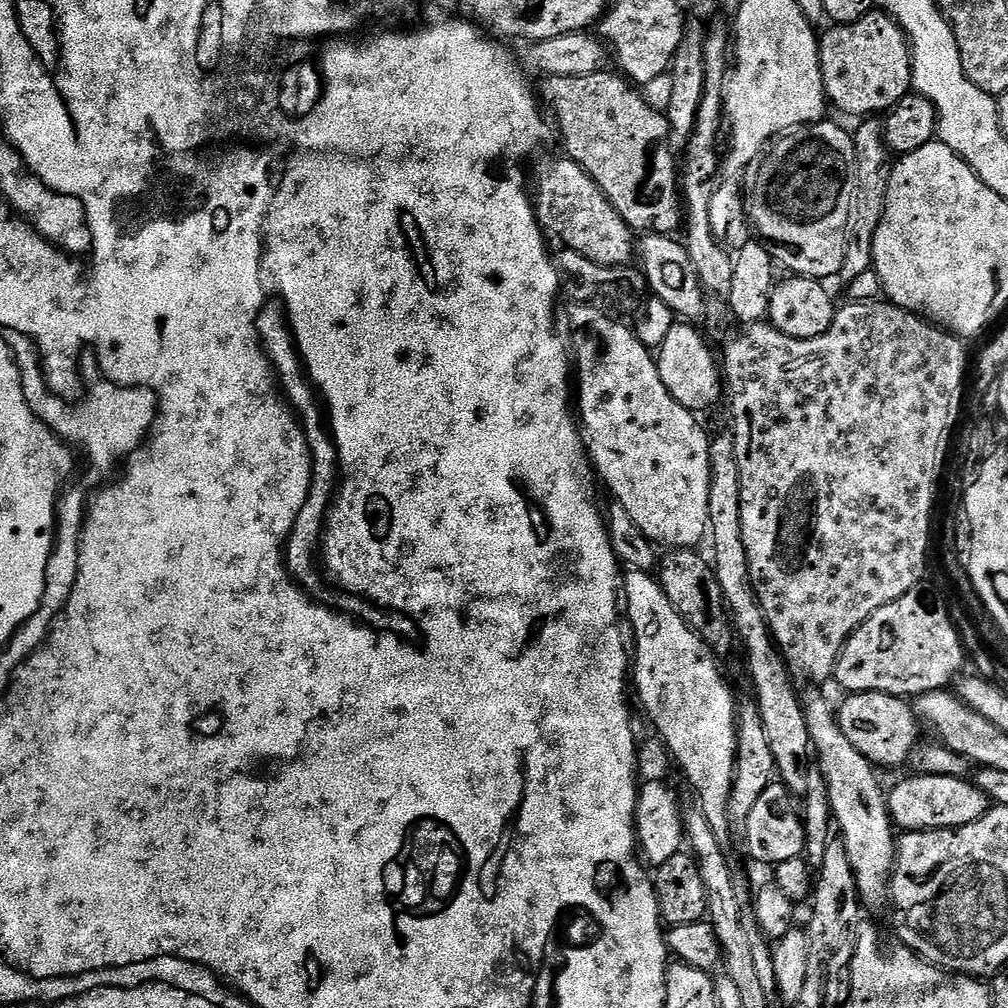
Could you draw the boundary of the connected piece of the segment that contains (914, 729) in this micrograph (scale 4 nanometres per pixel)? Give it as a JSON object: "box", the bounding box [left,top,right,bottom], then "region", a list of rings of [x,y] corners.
{"box":[838,692,922,769],"region":[[[854,692],[843,698],[845,700],[838,704],[838,723],[842,734],[850,738],[850,746],[854,746],[858,754],[862,754],[872,765],[879,766],[881,769],[904,766],[907,756],[921,739],[922,724],[913,711],[913,705],[907,699],[881,692]]]}

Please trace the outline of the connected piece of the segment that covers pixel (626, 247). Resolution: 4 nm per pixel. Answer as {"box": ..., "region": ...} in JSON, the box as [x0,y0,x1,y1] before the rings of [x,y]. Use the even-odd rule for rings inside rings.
{"box":[534,158,638,268],"region":[[[561,158],[541,166],[540,181],[536,188],[534,184],[534,207],[541,229],[549,237],[557,236],[567,251],[582,254],[603,268],[619,268],[633,263],[638,240],[632,227],[620,217],[618,210],[610,206],[599,186],[578,166],[578,162]]]}

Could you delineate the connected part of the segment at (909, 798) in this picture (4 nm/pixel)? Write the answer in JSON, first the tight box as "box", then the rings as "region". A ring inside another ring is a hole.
{"box":[887,775,990,831],"region":[[[911,775],[887,795],[888,812],[901,831],[961,828],[987,814],[990,801],[971,779],[963,776]]]}

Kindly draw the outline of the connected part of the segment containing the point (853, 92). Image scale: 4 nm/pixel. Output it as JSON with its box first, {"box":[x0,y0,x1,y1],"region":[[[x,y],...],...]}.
{"box":[819,10,913,118],"region":[[[873,10],[853,24],[837,24],[819,37],[822,78],[827,103],[855,118],[887,113],[913,91],[912,49],[896,21]]]}

